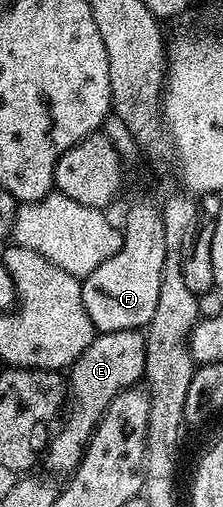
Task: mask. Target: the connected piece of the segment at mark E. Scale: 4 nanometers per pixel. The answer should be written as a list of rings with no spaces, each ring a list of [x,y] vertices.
[[[137,329],[98,333],[94,342],[68,370],[68,400],[64,416],[46,446],[44,465],[54,473],[69,475],[77,469],[102,413],[124,390],[137,386],[146,375],[146,334]]]

